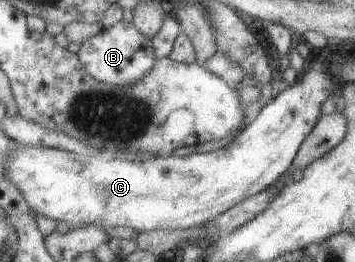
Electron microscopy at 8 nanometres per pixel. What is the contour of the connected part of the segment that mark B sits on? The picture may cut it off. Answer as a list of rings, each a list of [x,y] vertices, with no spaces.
[[[124,20],[86,38],[76,55],[86,73],[111,86],[125,86],[139,80],[152,67],[156,58],[150,40],[135,28],[133,22]]]

